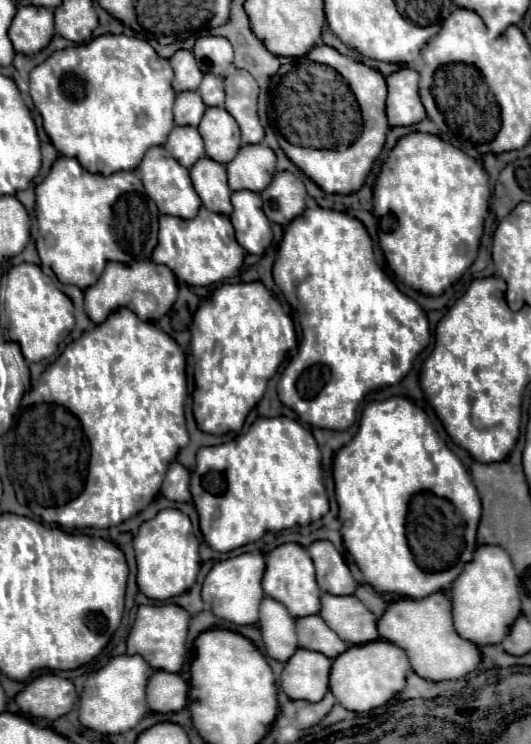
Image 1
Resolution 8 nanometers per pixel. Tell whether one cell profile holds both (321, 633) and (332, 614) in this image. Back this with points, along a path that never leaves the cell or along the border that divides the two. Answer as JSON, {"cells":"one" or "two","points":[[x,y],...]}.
{"cells":"two","points":[[318,614],[324,620],[324,623],[327,623],[328,627],[331,627],[332,631],[335,631],[340,636],[340,639],[351,643],[351,646]]}

